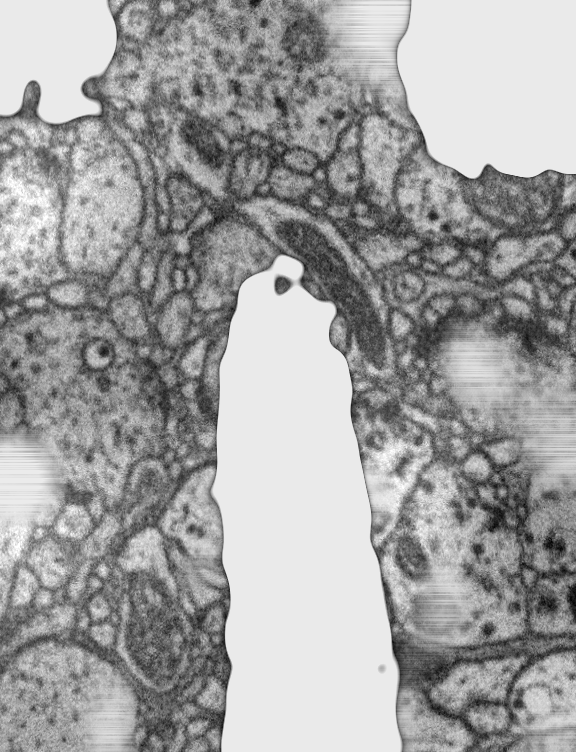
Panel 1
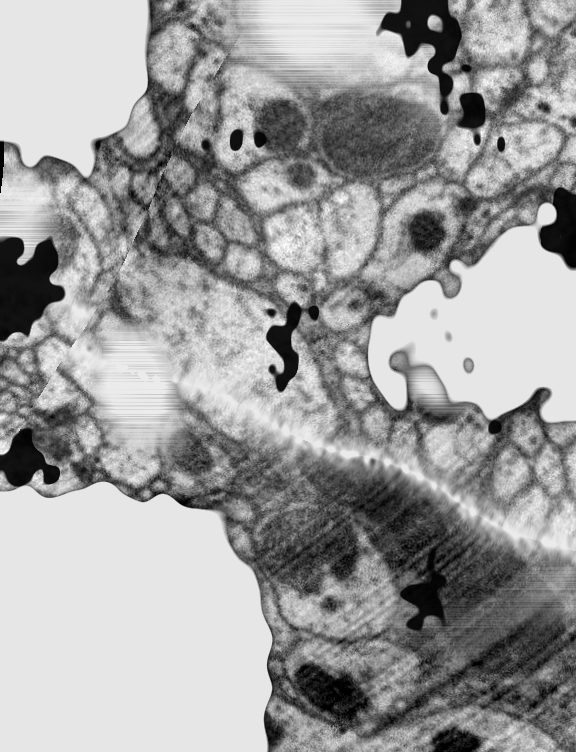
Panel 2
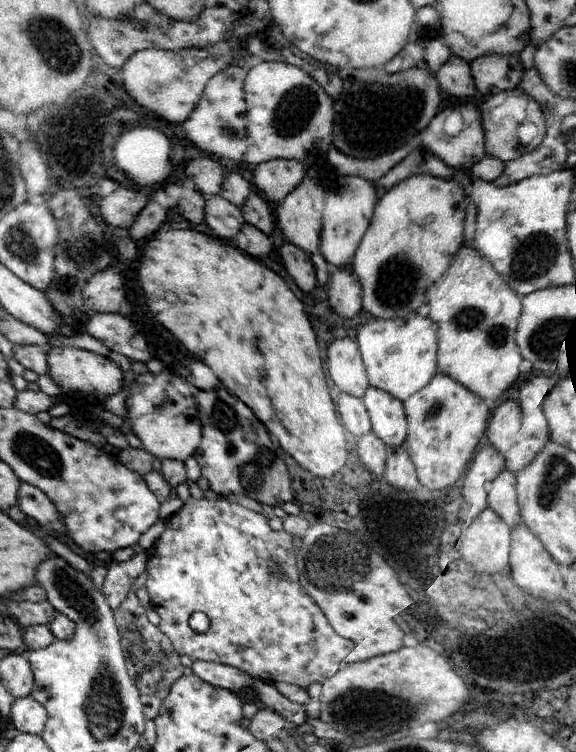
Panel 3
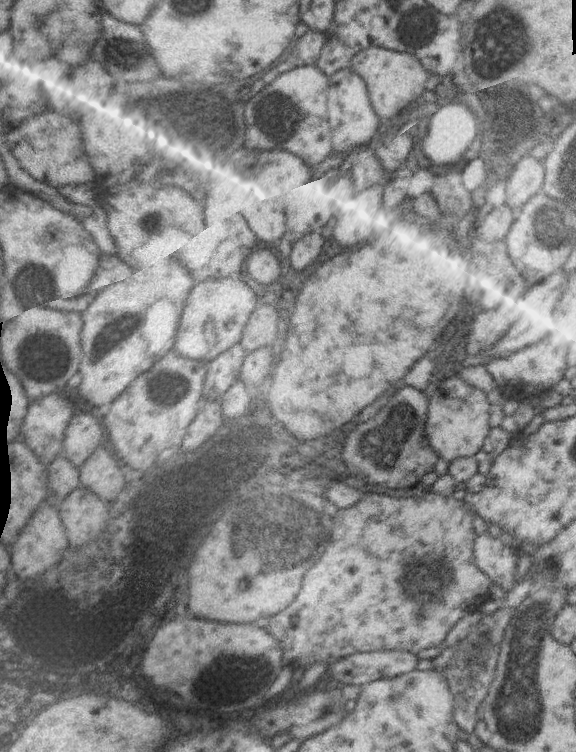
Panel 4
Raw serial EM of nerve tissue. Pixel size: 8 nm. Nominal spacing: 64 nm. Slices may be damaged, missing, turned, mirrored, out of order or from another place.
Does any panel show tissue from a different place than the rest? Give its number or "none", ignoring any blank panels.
1

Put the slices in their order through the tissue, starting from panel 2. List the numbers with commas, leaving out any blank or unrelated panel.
2, 4, 3

